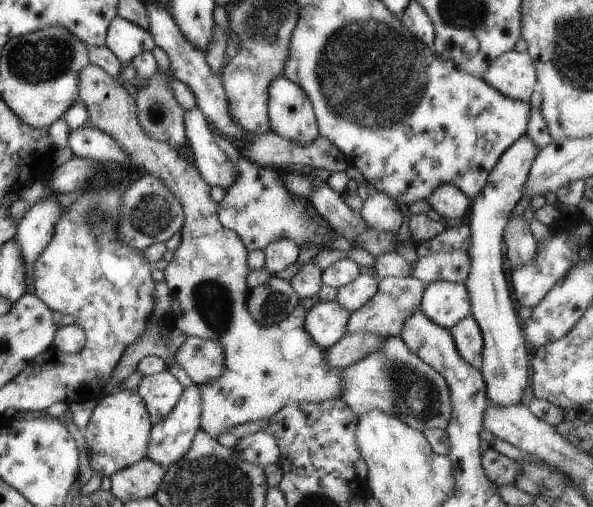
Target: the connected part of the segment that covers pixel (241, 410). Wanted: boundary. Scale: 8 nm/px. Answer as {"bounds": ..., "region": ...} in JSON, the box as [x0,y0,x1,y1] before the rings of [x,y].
{"bounds":[78,63,342,438],"region":[[[88,63],[78,71],[78,99],[83,102],[88,113],[88,120],[94,128],[109,134],[116,140],[122,150],[128,152],[128,165],[143,169],[146,174],[156,176],[164,182],[164,186],[176,196],[182,206],[182,226],[180,240],[173,250],[173,260],[163,270],[164,278],[170,294],[170,310],[166,313],[168,326],[176,328],[187,336],[195,336],[202,340],[214,340],[222,346],[224,352],[224,372],[208,385],[198,385],[202,410],[199,428],[212,438],[228,432],[232,426],[238,426],[250,420],[270,418],[284,405],[297,402],[316,403],[322,400],[340,397],[342,394],[341,368],[328,366],[324,356],[326,350],[316,346],[310,334],[304,330],[306,308],[296,305],[290,314],[276,325],[260,328],[254,318],[246,310],[248,288],[245,286],[247,275],[247,254],[242,241],[235,232],[223,228],[217,217],[217,203],[210,198],[209,186],[202,180],[198,170],[186,158],[166,143],[158,142],[147,135],[138,122],[133,104],[133,96],[126,92],[116,78],[106,74],[102,68]]]}

